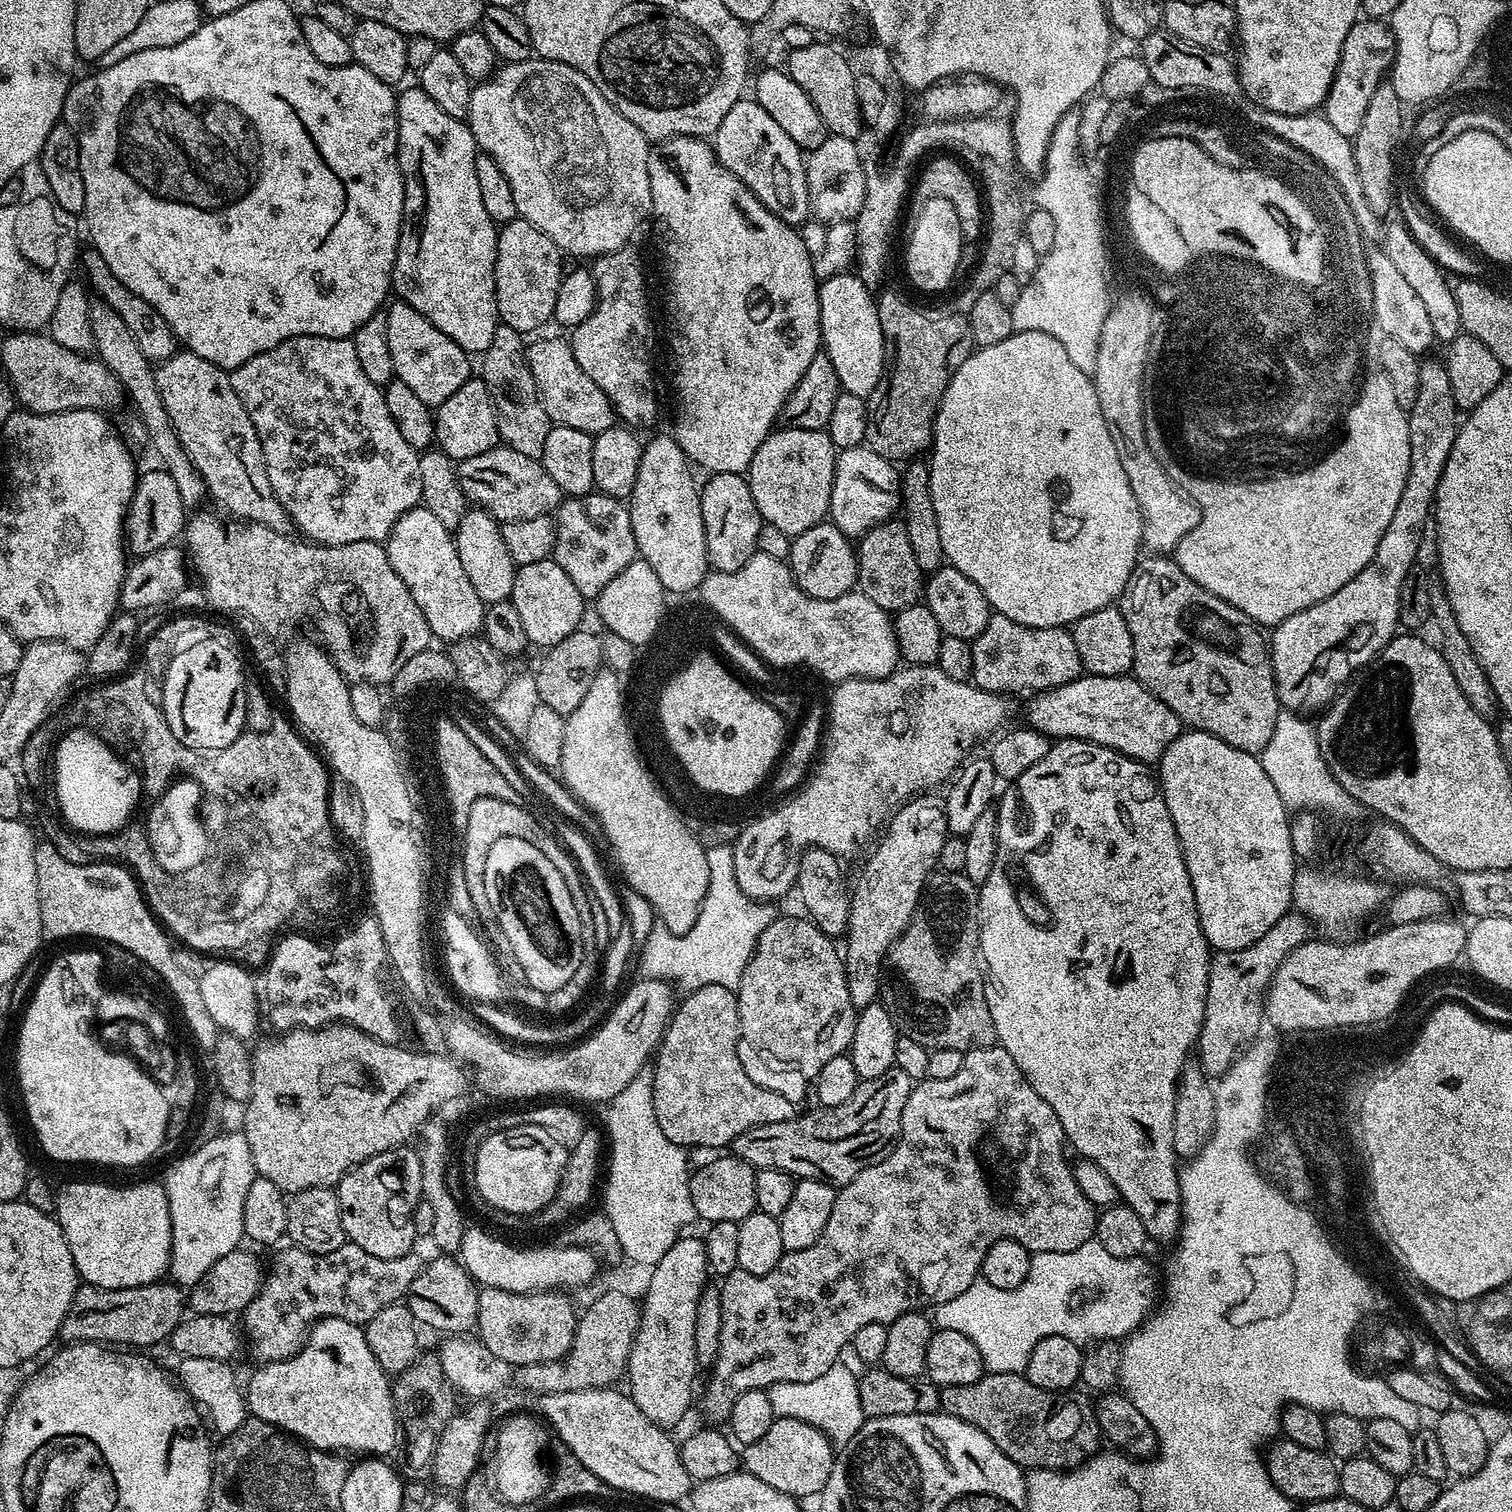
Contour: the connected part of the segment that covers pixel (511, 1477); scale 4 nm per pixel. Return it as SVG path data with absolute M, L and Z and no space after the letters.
M518 1414L516 1416L510 1417L500 1428L498 1432L498 1436L496 1438L496 1464L494 1466L494 1490L496 1494L500 1497L504 1503L508 1504L514 1504L514 1505L522 1505L522 1504L531 1504L537 1503L537 1499L540 1497L540 1499L547 1493L548 1486L550 1483L550 1468L548 1465L548 1468L544 1462L544 1456L546 1460L546 1453L550 1444L550 1434L547 1430L547 1427L545 1426L545 1423L538 1419L535 1415L534 1417L528 1415L528 1414Z

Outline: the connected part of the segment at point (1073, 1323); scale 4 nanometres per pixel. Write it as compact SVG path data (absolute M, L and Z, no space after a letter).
M1094 1238L1078 1246L1078 1250L1037 1252L1032 1257L1030 1274L1026 1274L1026 1282L1022 1282L1022 1286L1014 1290L998 1290L998 1286L990 1286L990 1282L977 1278L973 1284L966 1286L966 1290L962 1290L962 1294L958 1294L958 1298L935 1305L934 1324L936 1328L966 1334L966 1338L978 1346L978 1354L982 1354L987 1371L1023 1373L1034 1346L1047 1336L1070 1338L1075 1344L1084 1346L1087 1340L1123 1341L1140 1327L1158 1300L1158 1276L1152 1273L1151 1266L1144 1259L1143 1255L1114 1258L1114 1254L1102 1250Z

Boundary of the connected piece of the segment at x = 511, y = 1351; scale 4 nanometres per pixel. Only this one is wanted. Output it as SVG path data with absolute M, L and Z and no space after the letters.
M497 1288L479 1289L478 1318L476 1328L480 1343L498 1358L502 1358L509 1366L537 1364L543 1360L559 1360L568 1352L572 1343L572 1335L576 1333L577 1313L572 1313L572 1304L565 1293L560 1290L551 1292L507 1292Z

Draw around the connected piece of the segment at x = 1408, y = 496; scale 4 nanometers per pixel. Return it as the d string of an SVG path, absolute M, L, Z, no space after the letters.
M1428 354L1420 361L1418 370L1418 398L1414 398L1414 406L1407 409L1408 433L1410 434L1410 470L1406 474L1406 486L1402 486L1402 498L1398 498L1398 510L1394 510L1394 518L1390 518L1390 526L1386 526L1386 534L1382 534L1382 542L1378 542L1378 550L1374 550L1374 558L1342 590L1330 594L1322 602L1302 610L1298 614L1290 614L1281 624L1275 625L1270 632L1270 659L1272 673L1276 683L1276 693L1281 705L1288 710L1299 710L1301 713L1315 713L1332 703L1336 693L1352 679L1354 673L1368 664L1397 635L1400 615L1398 614L1398 598L1402 594L1402 582L1406 574L1413 571L1416 551L1424 540L1424 527L1430 524L1430 509L1436 502L1438 482L1442 478L1442 470L1446 470L1446 458L1450 458L1450 450L1454 446L1454 438L1458 427L1458 409L1454 402L1454 390L1450 390L1450 374L1447 363L1433 354Z

